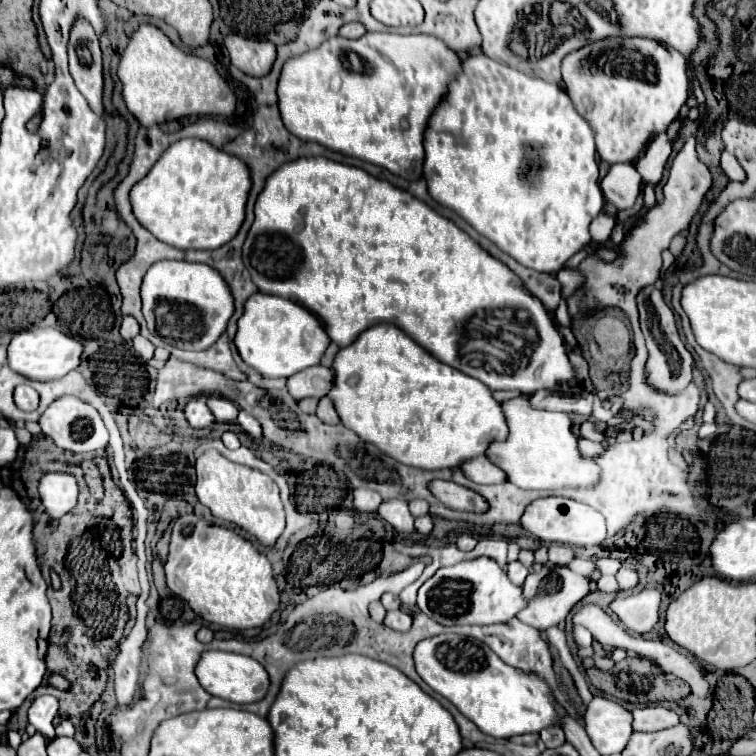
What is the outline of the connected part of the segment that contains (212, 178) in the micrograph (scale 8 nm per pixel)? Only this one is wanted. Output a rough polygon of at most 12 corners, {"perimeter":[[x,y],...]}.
{"perimeter":[[199,138],[131,188],[161,242],[213,250],[245,218],[249,170]]}

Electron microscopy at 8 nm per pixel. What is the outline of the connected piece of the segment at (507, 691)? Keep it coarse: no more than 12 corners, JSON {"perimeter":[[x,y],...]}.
{"perimeter":[[439,634],[415,670],[485,734],[559,722],[543,680]]}

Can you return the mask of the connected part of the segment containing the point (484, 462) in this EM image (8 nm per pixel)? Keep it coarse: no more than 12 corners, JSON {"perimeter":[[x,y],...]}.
{"perimeter":[[485,456],[469,458],[459,468],[477,484],[497,484],[505,474]]}

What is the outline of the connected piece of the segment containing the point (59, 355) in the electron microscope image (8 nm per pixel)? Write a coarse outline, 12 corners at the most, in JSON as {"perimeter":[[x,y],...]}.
{"perimeter":[[37,327],[13,336],[9,366],[57,380],[79,366],[79,338]]}

